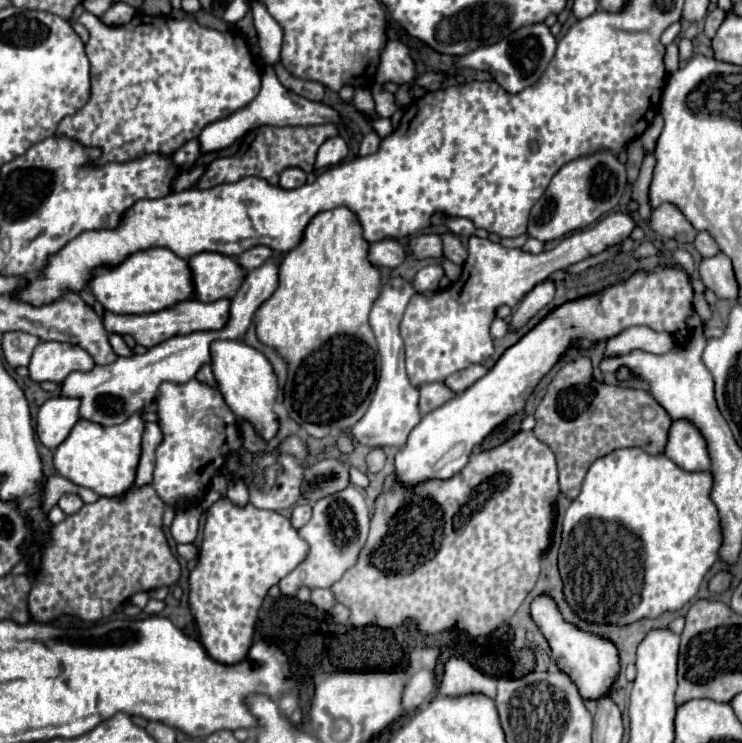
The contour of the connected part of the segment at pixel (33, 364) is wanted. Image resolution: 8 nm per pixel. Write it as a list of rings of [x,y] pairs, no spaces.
[[[40,342],[34,348],[32,360],[28,364],[30,378],[34,382],[62,382],[70,372],[86,372],[94,368],[92,356],[76,344],[62,342]]]

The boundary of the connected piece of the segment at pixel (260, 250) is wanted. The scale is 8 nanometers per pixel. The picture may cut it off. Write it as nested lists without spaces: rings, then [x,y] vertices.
[[[254,246],[254,248],[250,248],[248,252],[240,254],[240,256],[236,258],[236,262],[240,264],[240,268],[242,268],[242,270],[250,272],[250,270],[258,268],[260,264],[264,264],[264,260],[268,260],[270,256],[272,256],[272,250],[270,250],[270,248],[264,248],[264,246]]]

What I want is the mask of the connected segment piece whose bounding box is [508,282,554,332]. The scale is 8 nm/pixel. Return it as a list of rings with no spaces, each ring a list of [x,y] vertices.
[[[542,282],[542,284],[538,284],[532,292],[526,294],[526,298],[524,298],[524,300],[518,304],[518,308],[514,310],[508,330],[510,330],[510,332],[518,332],[518,330],[520,330],[538,310],[542,310],[552,298],[554,298],[554,284],[552,284],[552,282]]]

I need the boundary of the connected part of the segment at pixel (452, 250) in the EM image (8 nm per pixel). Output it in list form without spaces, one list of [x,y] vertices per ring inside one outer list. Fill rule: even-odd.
[[[447,232],[441,235],[443,240],[443,251],[446,258],[450,259],[457,265],[463,265],[467,259],[467,249],[463,246],[459,237]]]

